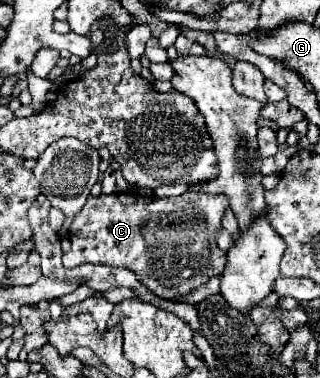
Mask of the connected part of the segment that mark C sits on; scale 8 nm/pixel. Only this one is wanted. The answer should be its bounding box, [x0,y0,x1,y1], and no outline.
[63,185,229,299]

